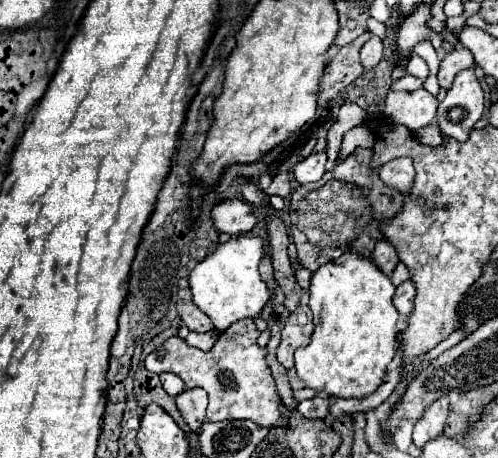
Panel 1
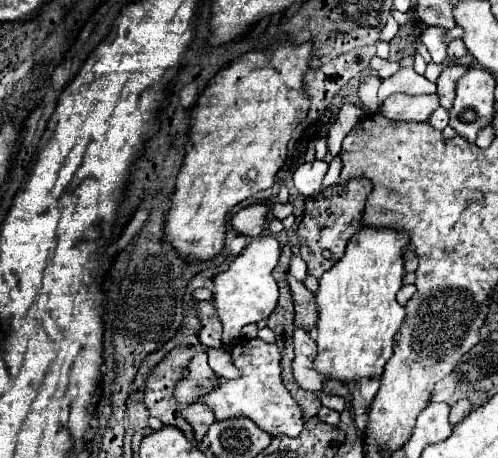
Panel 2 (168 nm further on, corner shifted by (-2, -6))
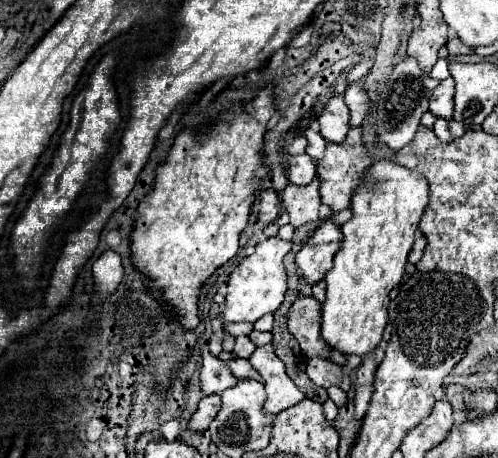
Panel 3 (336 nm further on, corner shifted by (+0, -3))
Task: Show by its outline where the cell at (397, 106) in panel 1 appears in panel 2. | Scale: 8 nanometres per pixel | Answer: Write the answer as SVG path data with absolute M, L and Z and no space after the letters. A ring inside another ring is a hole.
M438 107L438 109L432 113L432 117L430 117L430 125L432 125L434 129L442 131L442 129L448 125L448 111L442 109L442 107Z

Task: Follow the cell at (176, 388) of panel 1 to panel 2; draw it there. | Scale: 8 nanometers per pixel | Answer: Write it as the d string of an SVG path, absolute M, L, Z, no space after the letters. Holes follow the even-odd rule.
M196 353L196 359L190 361L188 377L184 377L176 387L174 395L176 395L178 403L190 405L190 403L198 401L200 395L210 393L218 385L220 375L216 375L214 371L210 375L210 369L206 365L208 365L206 353Z

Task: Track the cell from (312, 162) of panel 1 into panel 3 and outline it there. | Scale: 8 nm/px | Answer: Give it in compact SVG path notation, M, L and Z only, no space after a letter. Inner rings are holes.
M292 156L288 160L288 180L298 186L306 186L316 178L316 162L308 156Z

